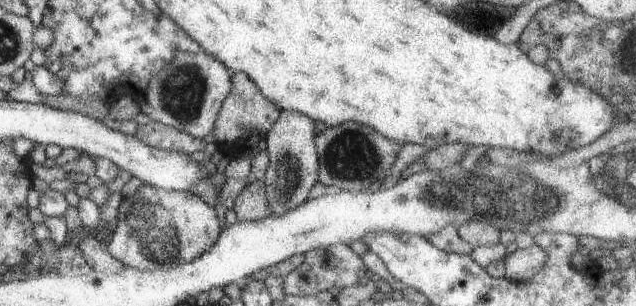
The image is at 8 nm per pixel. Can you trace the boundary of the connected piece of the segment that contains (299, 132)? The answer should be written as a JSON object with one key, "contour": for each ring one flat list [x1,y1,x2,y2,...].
{"contour":[[282,110,278,121,266,135,267,152,270,158,270,165,266,171,264,180,266,181,266,195,270,216,282,216,305,203,310,195,311,189,319,181,319,160,315,149,314,122,304,115,291,110]]}

